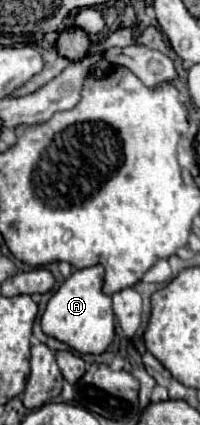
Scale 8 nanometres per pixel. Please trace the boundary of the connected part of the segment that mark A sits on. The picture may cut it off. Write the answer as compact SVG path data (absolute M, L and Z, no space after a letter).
M101 265L77 269L49 299L47 309L41 317L43 331L67 343L77 353L95 353L95 355L103 353L115 337L115 315L111 307L111 297L105 295L101 287L103 287Z

